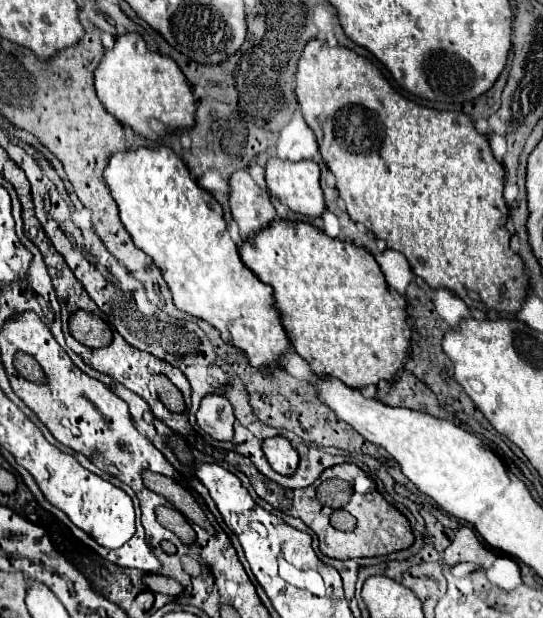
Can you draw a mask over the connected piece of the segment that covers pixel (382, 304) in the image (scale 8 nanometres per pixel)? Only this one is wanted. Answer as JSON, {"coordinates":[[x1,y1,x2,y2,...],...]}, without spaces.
{"coordinates":[[281,220,259,232,255,240,249,238,239,248,239,254,263,284,273,286,277,310,281,312,289,340,317,376,337,378,349,388,365,388,369,384,377,386,381,380,391,382,403,370,413,344,413,332,407,324,407,300,389,288,371,252,357,246,345,250,343,240,331,240,311,224]]}

